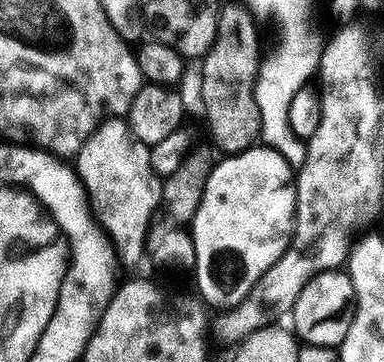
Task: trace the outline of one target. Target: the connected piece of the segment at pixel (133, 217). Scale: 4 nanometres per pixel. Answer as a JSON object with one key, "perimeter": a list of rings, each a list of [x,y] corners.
{"perimeter":[[[122,117],[105,118],[74,155],[73,169],[83,181],[94,217],[107,237],[124,255],[142,259],[147,229],[163,200],[163,184],[151,166],[149,147],[133,136]]]}

